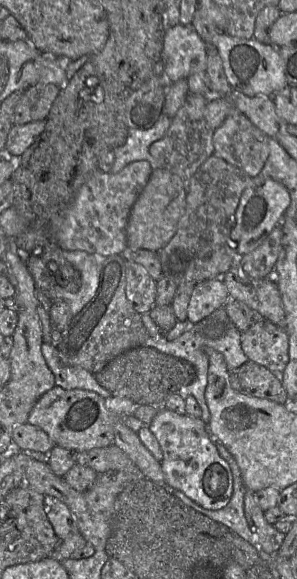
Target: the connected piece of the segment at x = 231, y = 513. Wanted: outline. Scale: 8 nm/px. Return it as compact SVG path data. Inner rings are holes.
M214 439L214 442L220 456L228 463L232 471L233 492L229 503L222 509L209 510L198 505L181 491L173 488L168 488L168 490L185 505L208 516L216 522L222 523L235 534L239 535L253 546L256 546L258 544L257 534L251 530L244 513L244 495L246 487L242 481L240 469L227 448L216 439Z

